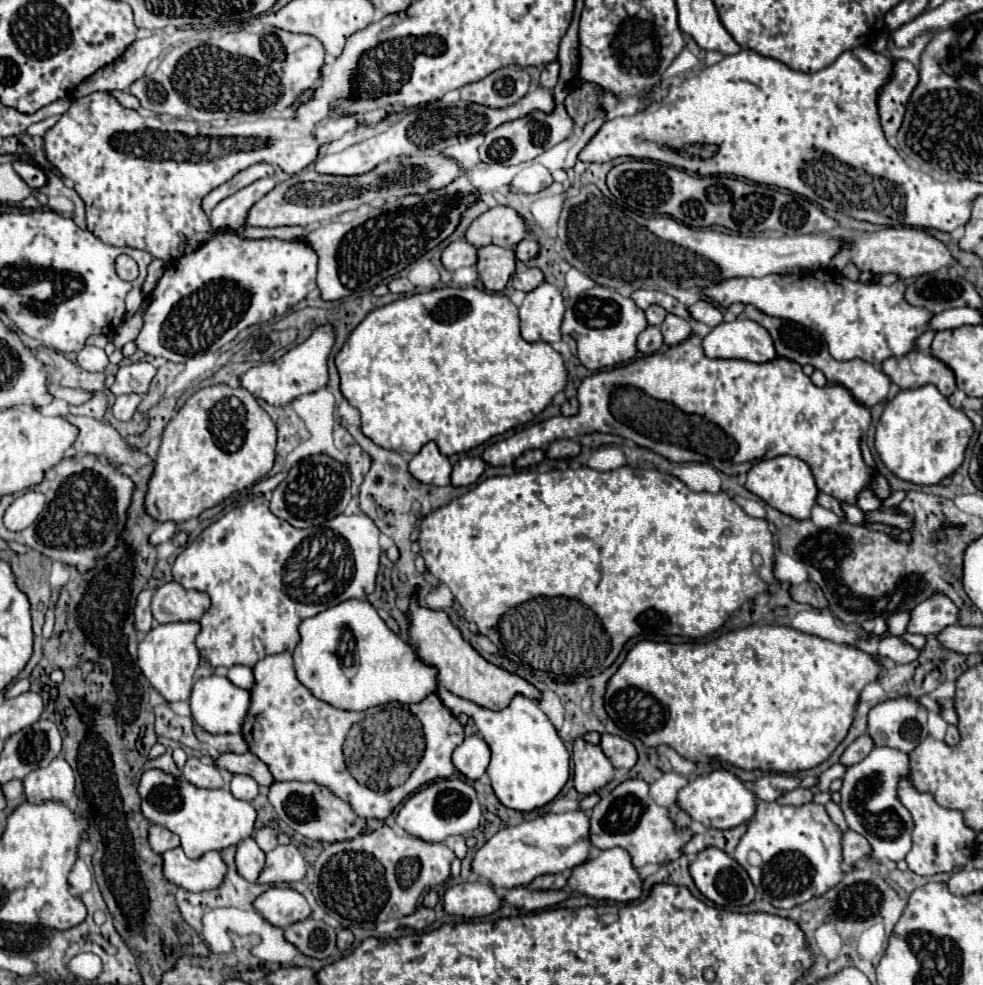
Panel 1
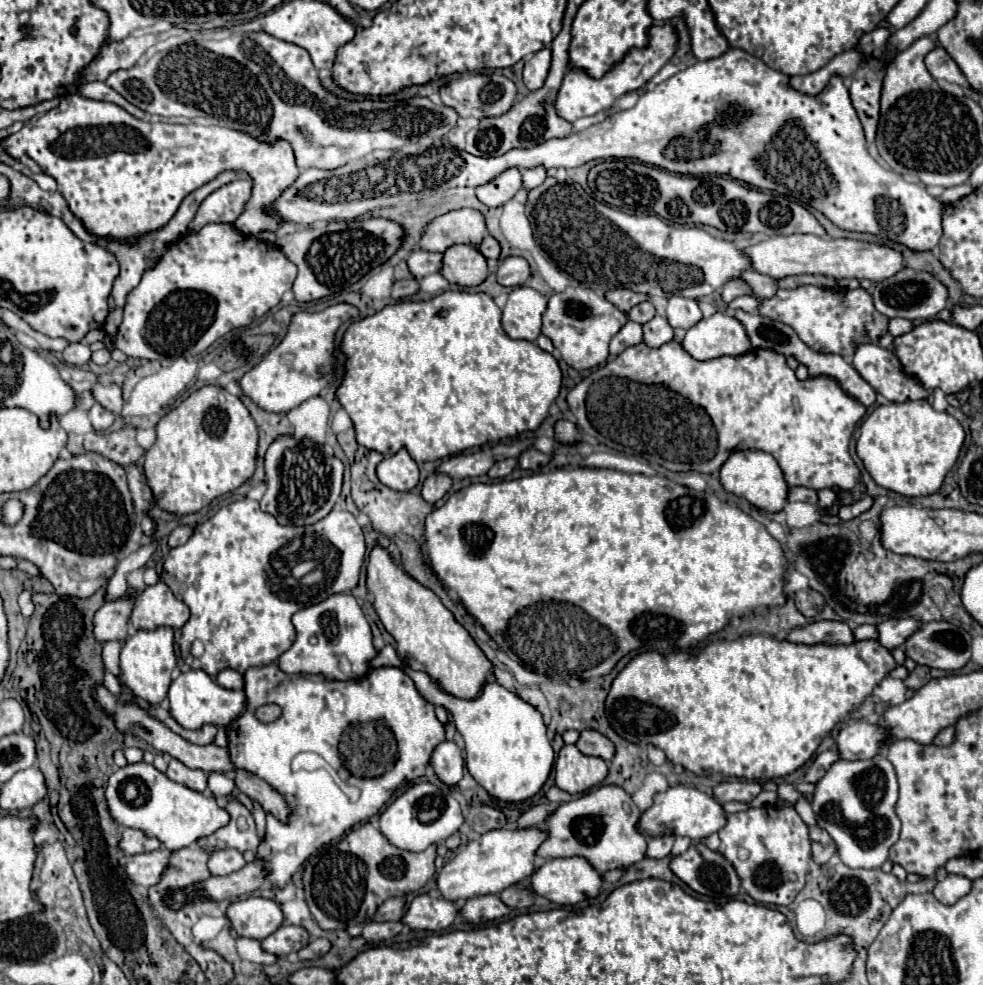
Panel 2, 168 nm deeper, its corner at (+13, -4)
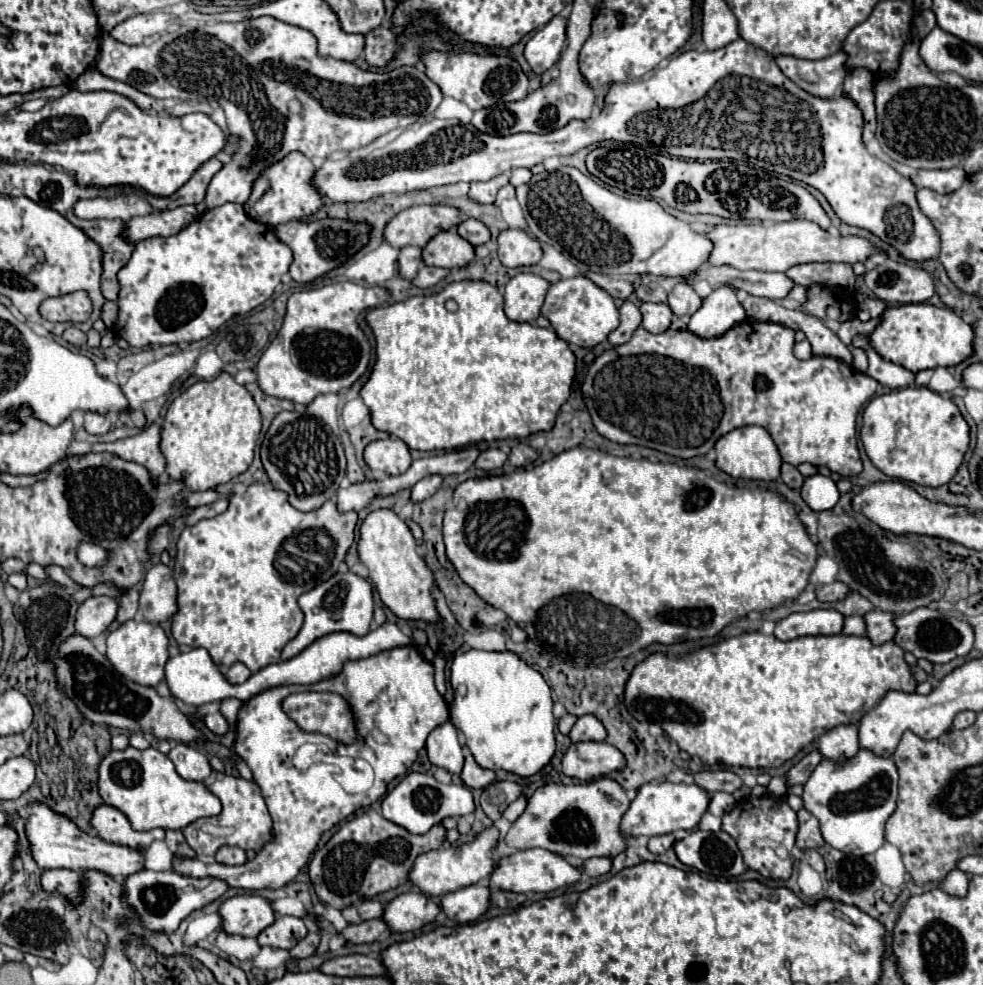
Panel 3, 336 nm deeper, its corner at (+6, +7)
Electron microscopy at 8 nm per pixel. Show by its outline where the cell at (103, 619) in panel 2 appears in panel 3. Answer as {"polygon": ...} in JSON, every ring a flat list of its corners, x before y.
{"polygon":[[91,597,81,603,75,629,79,635,93,639,107,631,107,627,115,621,117,615,117,599,113,597]]}

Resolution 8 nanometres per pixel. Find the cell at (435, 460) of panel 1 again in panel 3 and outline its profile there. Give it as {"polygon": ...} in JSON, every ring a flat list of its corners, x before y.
{"polygon":[[401,439,373,441,365,447,365,461,373,471,385,471,389,475,403,475,411,463,411,451]]}

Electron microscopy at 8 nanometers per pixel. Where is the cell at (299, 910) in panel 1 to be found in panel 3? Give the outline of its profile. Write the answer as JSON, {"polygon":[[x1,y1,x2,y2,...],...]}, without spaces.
{"polygon":[[235,895,219,907,223,931,231,935,257,937,275,921,275,911,269,899,261,895]]}

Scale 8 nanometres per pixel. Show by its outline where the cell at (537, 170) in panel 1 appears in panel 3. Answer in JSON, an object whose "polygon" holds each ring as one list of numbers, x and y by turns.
{"polygon":[[503,173,499,177,493,177,491,181,485,181,485,183,471,183,471,189,469,189,469,197,479,201,479,203,495,203,495,197,497,197,497,191,509,183,509,173]]}

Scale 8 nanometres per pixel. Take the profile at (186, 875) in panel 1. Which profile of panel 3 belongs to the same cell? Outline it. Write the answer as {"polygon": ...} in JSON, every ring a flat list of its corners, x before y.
{"polygon":[[33,803,27,809,31,817,27,819,25,831,29,837,31,849,35,853,35,861,43,869,63,869,63,867,73,871,97,869,111,877,119,877,119,875,129,877,133,873,139,873,145,867,145,855,139,849,107,843,95,833,83,833,77,829,73,821,67,821,67,817,59,813,51,813,51,809,47,809,41,803]]}

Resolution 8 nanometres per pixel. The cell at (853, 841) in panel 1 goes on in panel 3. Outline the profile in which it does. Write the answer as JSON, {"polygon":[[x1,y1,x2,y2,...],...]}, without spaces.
{"polygon":[[807,809,797,811,799,817,799,837,797,837,797,847,801,849,819,849,825,845,823,835,819,831,819,819,809,813]]}

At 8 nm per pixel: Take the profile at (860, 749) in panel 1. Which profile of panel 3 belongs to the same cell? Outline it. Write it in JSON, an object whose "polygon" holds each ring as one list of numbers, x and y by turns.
{"polygon":[[811,751,809,755,805,755,789,773,787,773,787,783,789,785,797,785,797,783,805,783,807,777,811,775,811,771,815,769,815,765,823,759,823,755,819,751]]}

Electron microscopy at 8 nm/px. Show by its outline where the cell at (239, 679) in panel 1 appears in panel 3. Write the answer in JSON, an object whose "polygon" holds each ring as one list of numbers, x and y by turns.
{"polygon":[[233,663,233,665,229,667,229,671,227,671,225,677,227,677,231,683,243,683,249,675,251,675,251,671,249,671,243,663]]}

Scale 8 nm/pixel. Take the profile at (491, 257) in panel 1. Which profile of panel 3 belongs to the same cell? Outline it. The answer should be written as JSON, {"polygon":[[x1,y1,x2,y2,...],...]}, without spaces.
{"polygon":[[455,229,435,235,423,249,425,265,455,269,467,267,475,259,475,247,463,239]]}

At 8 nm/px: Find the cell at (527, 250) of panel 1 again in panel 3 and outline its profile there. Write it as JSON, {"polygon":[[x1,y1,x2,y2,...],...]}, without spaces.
{"polygon":[[467,219,467,221,463,221,463,225,457,227,457,233,459,233,463,239,471,241,473,245,483,245,483,243,487,243,487,241,491,239,491,231,489,231,481,221,477,221,477,219]]}

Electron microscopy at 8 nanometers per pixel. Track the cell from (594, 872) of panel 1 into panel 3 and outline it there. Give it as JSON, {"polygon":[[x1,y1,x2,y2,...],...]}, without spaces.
{"polygon":[[525,849,517,851,509,857,503,857,499,865,495,867,495,873,491,873,491,889,511,889,515,893,549,893,557,889,565,889,575,885,581,879,581,867,569,863,563,855,547,851,547,849]]}

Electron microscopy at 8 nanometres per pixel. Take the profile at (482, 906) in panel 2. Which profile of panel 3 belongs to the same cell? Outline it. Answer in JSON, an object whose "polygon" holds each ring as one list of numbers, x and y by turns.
{"polygon":[[469,885,455,893,447,893,441,899,441,909,449,919,459,923,471,923,481,917,491,905,491,889,487,885]]}

